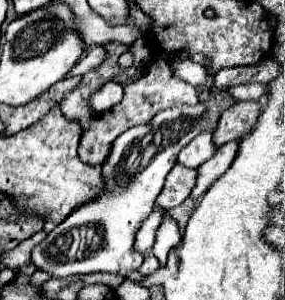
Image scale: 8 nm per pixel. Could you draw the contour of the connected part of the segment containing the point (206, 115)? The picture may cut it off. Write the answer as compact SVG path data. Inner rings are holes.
M176 59L172 62L174 75L193 84L209 88L209 101L193 107L171 107L159 111L149 123L127 129L113 143L113 151L103 165L103 179L107 179L107 191L91 203L91 207L79 207L71 219L65 219L55 227L37 247L31 251L31 263L39 271L51 277L69 277L83 273L121 273L137 269L143 263L143 255L133 249L135 233L147 219L155 205L155 197L163 189L165 177L175 165L177 153L189 145L197 135L213 131L223 111L233 107L237 101L225 87L215 87L213 75L191 59ZM83 227L93 227L93 237L87 237Z

